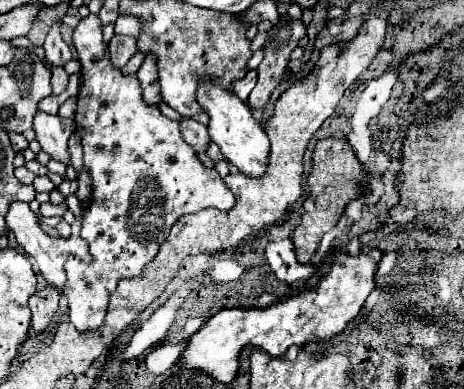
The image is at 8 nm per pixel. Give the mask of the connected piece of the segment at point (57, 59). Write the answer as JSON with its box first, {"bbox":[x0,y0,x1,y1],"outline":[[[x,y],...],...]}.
{"bbox":[44,20,72,66],"outline":[[[58,20],[56,24],[52,24],[52,28],[48,30],[46,40],[44,40],[46,62],[52,64],[52,66],[64,66],[72,58],[70,48],[66,46],[66,42],[60,36],[60,26],[62,26],[62,20]]]}

